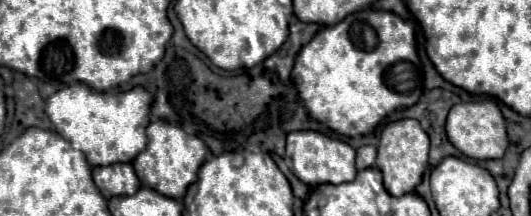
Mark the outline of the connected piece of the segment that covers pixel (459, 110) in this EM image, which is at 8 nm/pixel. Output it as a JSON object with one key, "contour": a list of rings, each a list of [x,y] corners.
{"contour":[[[481,100],[481,102],[461,102],[455,104],[449,110],[447,116],[447,136],[449,142],[459,148],[469,158],[487,160],[487,158],[503,158],[507,148],[507,132],[505,132],[505,120],[501,116],[499,106],[493,100]]]}

